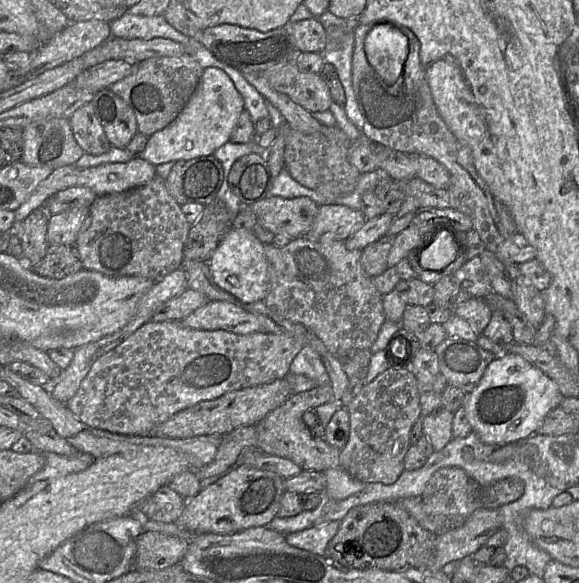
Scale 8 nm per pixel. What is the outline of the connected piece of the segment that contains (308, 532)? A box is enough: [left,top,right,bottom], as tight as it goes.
[284,521,341,558]

